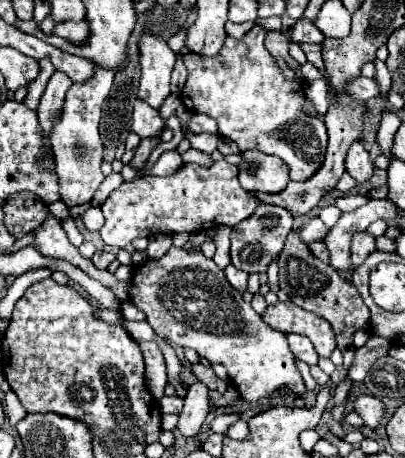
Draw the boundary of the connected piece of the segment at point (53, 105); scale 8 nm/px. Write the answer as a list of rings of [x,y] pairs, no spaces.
[[[54,72],[52,78],[50,78],[50,82],[48,82],[48,86],[46,86],[44,96],[40,98],[38,118],[40,118],[40,124],[42,124],[44,132],[46,132],[46,138],[48,138],[50,130],[52,130],[52,126],[56,124],[60,106],[64,104],[64,96],[66,96],[68,84],[70,84],[70,80],[66,78],[66,74]]]

